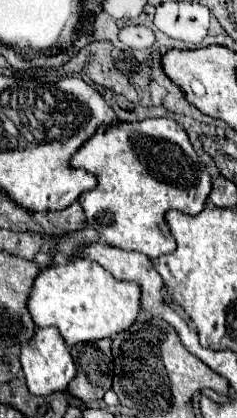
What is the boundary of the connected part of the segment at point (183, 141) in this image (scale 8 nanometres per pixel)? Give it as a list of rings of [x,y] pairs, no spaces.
[[[151,118],[143,122],[121,122],[119,126],[101,126],[87,144],[71,158],[71,166],[85,168],[97,174],[97,186],[79,196],[79,202],[87,214],[89,226],[95,228],[101,238],[115,248],[137,250],[157,260],[159,256],[171,254],[175,250],[175,238],[171,236],[165,214],[169,210],[181,210],[185,214],[199,214],[207,206],[207,194],[211,192],[211,176],[207,166],[195,154],[187,132],[171,118]]]

